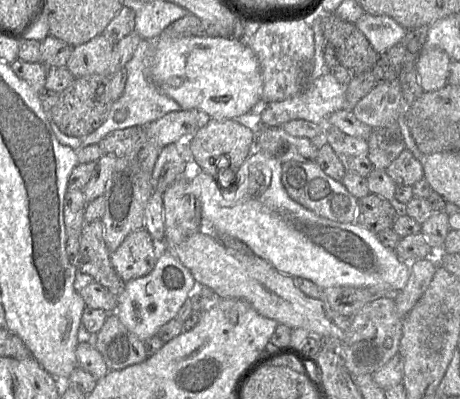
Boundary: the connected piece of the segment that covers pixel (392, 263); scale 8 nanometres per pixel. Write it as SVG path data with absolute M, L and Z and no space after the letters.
M262 151L252 152L237 171L235 182L229 188L222 188L217 179L200 170L189 170L189 185L200 201L206 231L240 240L277 271L292 278L307 279L323 290L353 287L401 291L410 276L410 263L401 260L395 250L385 247L375 233L355 223L339 223L320 217L292 200L282 184L281 166L277 159Z

